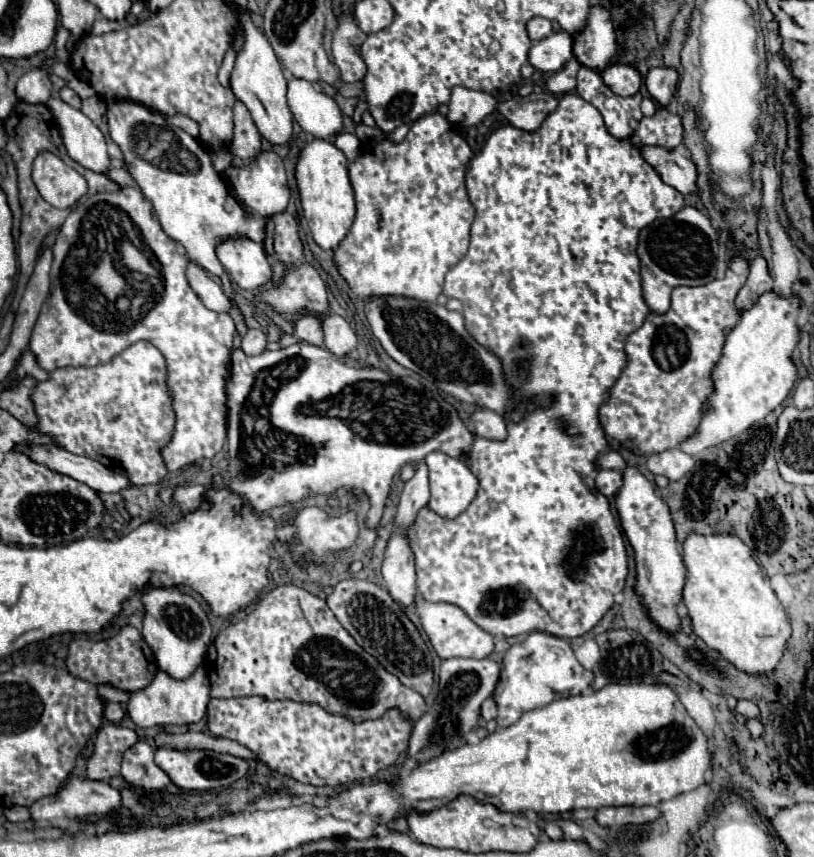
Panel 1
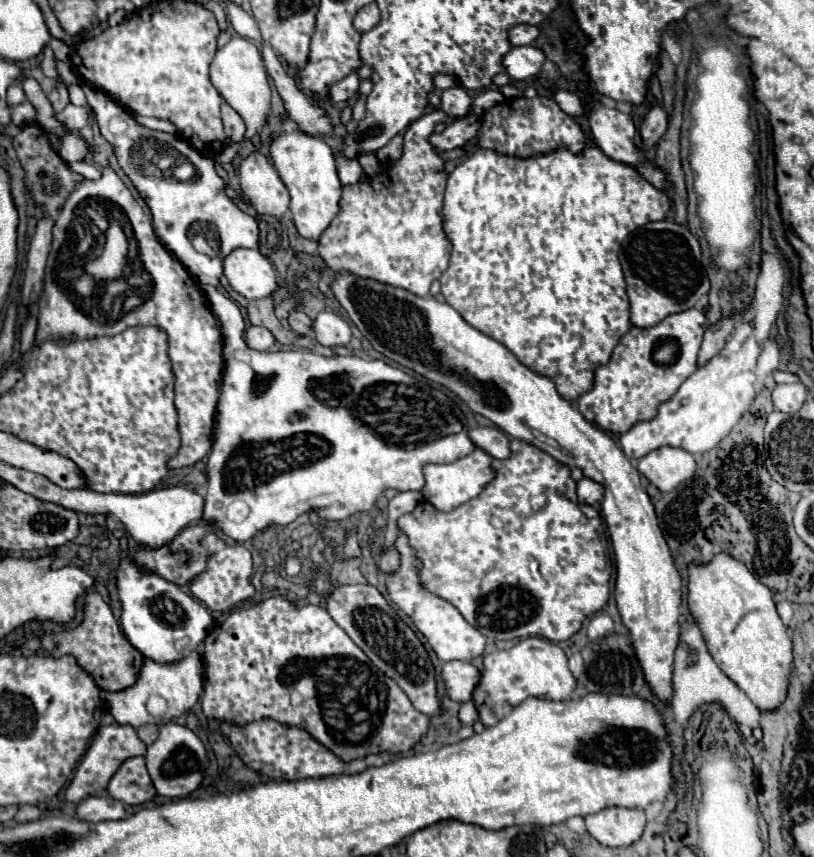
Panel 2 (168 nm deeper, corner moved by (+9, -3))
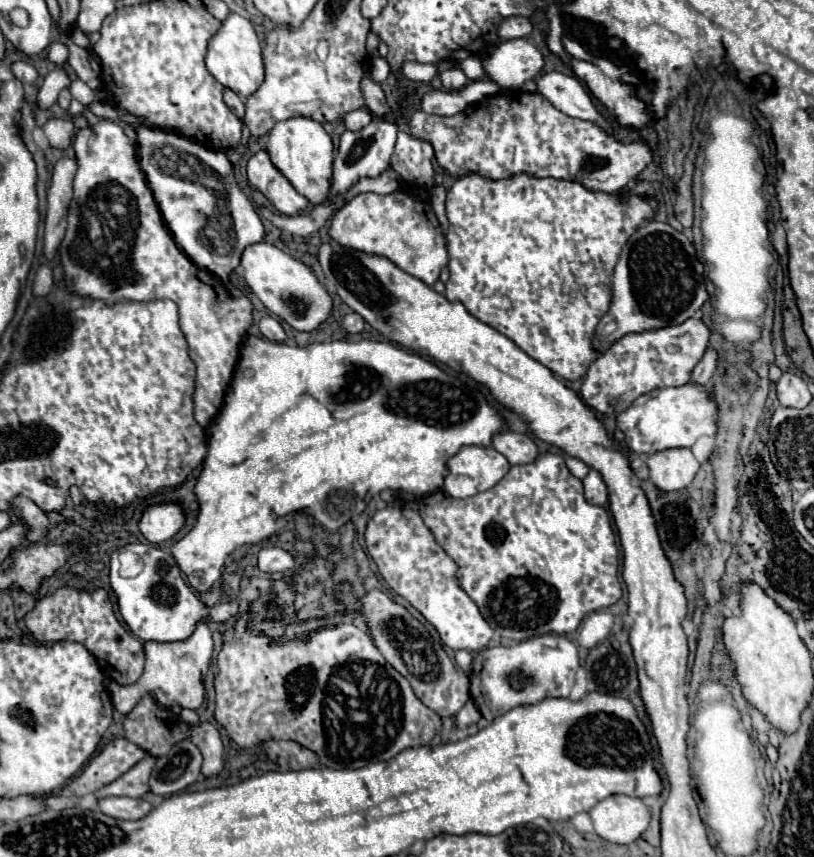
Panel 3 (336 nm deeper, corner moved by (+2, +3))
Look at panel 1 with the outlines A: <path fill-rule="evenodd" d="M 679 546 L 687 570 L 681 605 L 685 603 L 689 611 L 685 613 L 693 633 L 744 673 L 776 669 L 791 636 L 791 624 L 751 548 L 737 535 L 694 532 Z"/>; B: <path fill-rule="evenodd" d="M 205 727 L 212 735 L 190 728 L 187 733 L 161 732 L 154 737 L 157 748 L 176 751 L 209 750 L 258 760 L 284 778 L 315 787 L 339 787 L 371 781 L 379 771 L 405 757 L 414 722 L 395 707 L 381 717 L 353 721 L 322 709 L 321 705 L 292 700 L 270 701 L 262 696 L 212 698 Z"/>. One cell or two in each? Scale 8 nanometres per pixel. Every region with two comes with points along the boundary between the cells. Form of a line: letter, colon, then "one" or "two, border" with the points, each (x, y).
A: one
B: two, border (211, 735), (236, 740), (250, 749), (258, 759)

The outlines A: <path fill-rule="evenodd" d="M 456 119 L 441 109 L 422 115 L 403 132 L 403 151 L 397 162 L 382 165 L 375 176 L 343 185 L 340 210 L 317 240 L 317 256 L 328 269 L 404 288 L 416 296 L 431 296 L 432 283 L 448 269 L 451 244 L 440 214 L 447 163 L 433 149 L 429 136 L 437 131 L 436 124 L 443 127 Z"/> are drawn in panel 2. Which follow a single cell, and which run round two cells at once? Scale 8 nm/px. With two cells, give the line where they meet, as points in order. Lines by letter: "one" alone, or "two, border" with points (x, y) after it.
A: one

